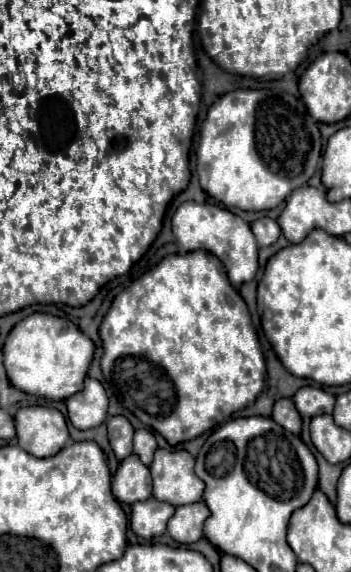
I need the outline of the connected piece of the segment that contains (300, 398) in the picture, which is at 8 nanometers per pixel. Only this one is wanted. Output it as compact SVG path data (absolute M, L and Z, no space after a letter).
M303 386L293 396L295 406L299 408L301 416L317 416L317 414L331 414L335 406L335 396L325 392L323 388Z

